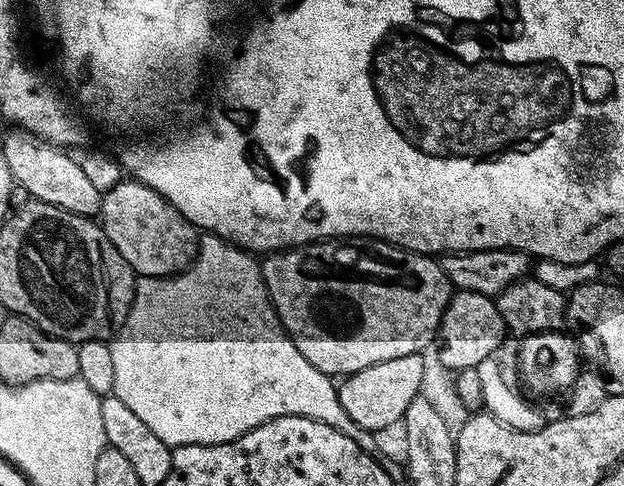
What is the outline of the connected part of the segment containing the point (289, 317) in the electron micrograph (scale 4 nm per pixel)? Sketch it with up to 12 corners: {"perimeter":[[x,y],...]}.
{"perimeter":[[375,239],[273,251],[294,347],[343,379],[423,354],[453,287]]}

